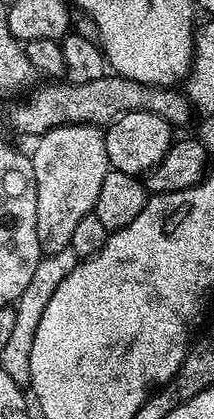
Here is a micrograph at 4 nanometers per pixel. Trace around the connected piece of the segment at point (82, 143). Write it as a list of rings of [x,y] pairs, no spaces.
[[[60,126],[40,135],[36,142],[37,147],[31,150],[31,157],[37,185],[37,231],[42,251],[51,255],[66,249],[75,233],[75,224],[79,224],[83,216],[94,213],[109,157],[105,151],[104,133],[95,126]]]

